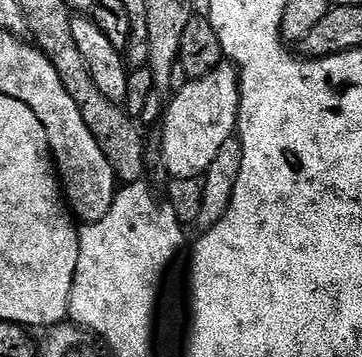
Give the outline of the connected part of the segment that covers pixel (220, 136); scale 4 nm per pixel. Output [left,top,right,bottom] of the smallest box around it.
[162,62,238,178]

